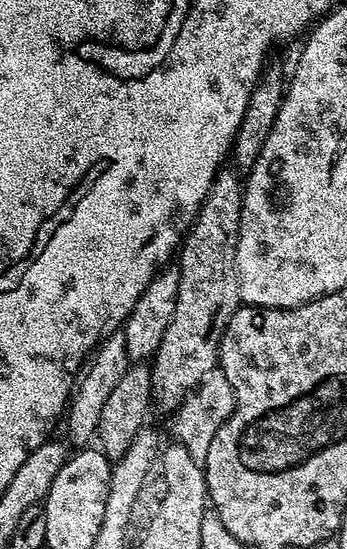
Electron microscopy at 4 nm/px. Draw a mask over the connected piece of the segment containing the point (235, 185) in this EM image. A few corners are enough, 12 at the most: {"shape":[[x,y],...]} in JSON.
{"shape":[[217,171],[178,247],[178,301],[151,360],[175,412],[242,306],[242,179]]}

